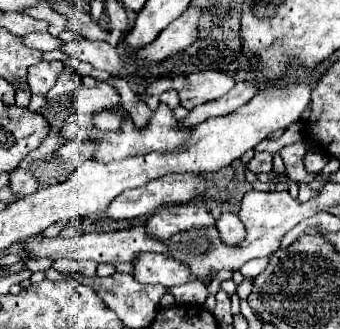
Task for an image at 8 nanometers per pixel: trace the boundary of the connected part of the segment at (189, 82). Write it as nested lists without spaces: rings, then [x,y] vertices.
[[[194,71],[188,75],[178,77],[162,77],[158,81],[152,81],[136,93],[138,101],[146,101],[150,95],[162,95],[164,91],[174,89],[180,97],[180,105],[186,109],[194,109],[196,105],[202,105],[206,101],[218,99],[228,89],[234,87],[234,79],[220,71]]]

